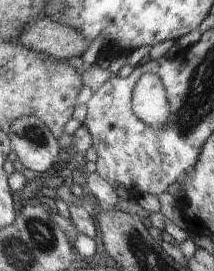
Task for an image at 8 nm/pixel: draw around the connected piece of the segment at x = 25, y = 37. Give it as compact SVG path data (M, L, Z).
M38 18L24 24L20 30L20 45L56 60L78 62L89 47L89 42L71 27L63 26L50 18Z

